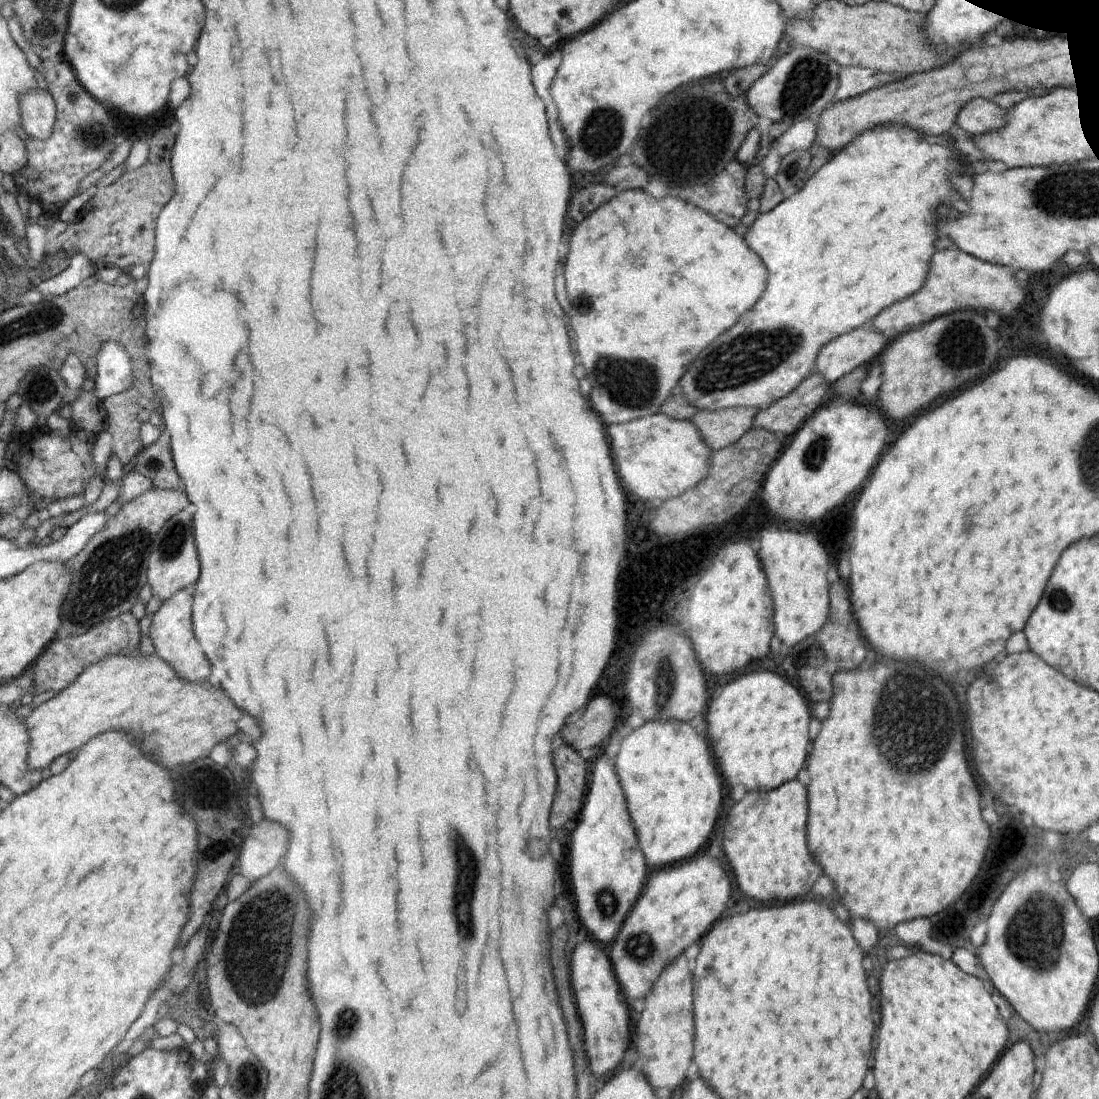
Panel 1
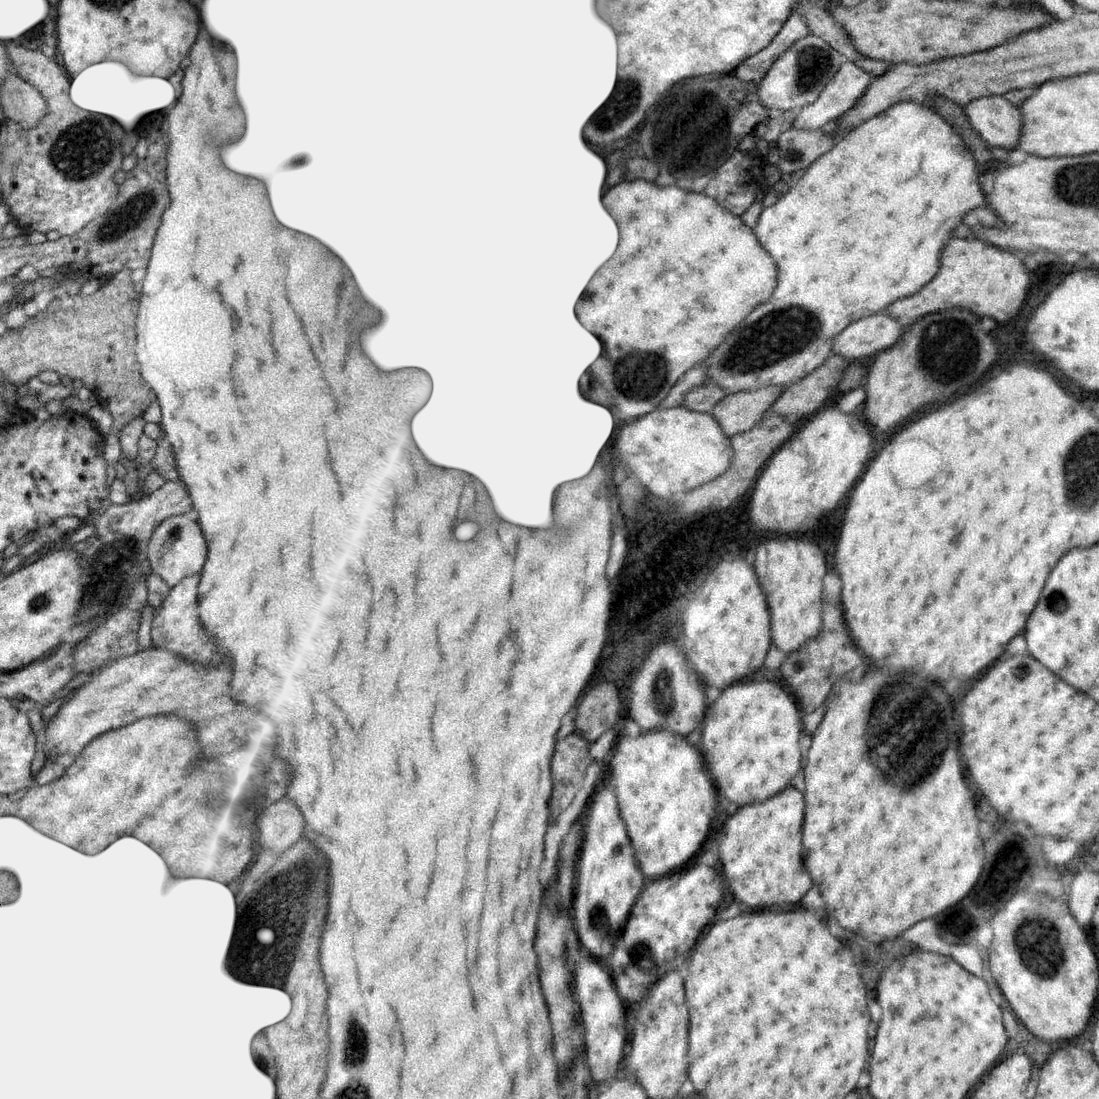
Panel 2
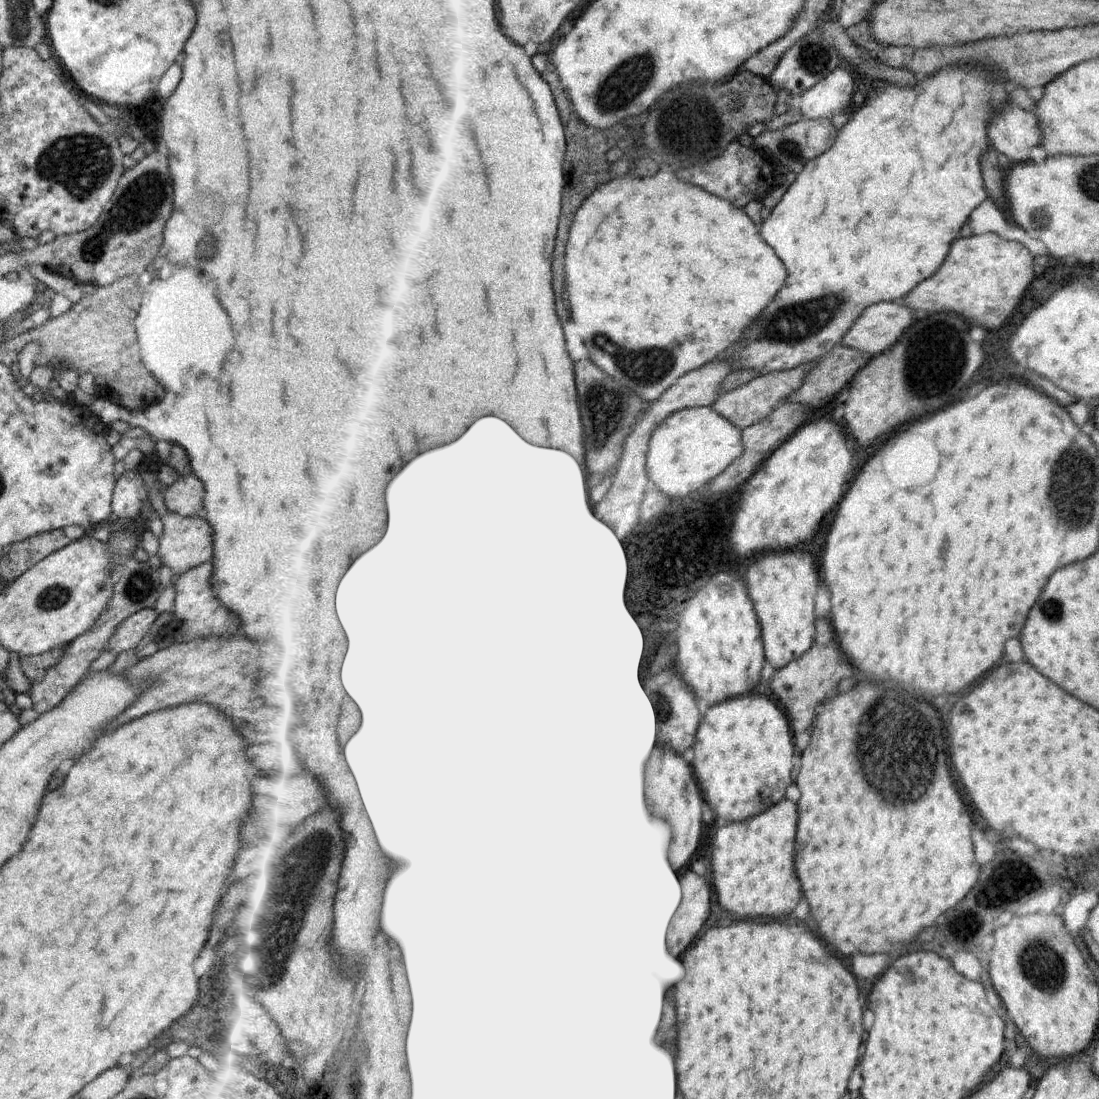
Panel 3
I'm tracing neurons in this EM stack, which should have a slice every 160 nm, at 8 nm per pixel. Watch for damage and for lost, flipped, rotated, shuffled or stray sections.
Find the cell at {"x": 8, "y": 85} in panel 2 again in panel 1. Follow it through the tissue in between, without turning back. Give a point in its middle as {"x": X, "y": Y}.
{"x": 38, "y": 112}

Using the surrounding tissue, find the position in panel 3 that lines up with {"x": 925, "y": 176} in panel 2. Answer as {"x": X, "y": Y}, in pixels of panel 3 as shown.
{"x": 924, "y": 174}

